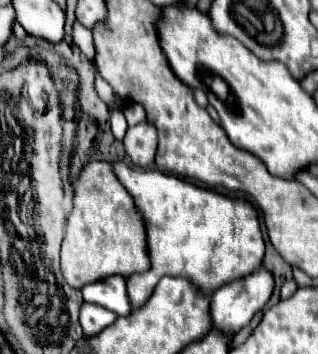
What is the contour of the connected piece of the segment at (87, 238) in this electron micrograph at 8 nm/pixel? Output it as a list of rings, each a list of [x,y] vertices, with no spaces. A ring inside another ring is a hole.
[[[89,161],[83,165],[73,191],[73,213],[67,221],[61,245],[61,271],[71,287],[81,289],[87,283],[121,273],[141,273],[149,267],[143,219],[135,211],[133,199],[119,183],[109,163]]]

